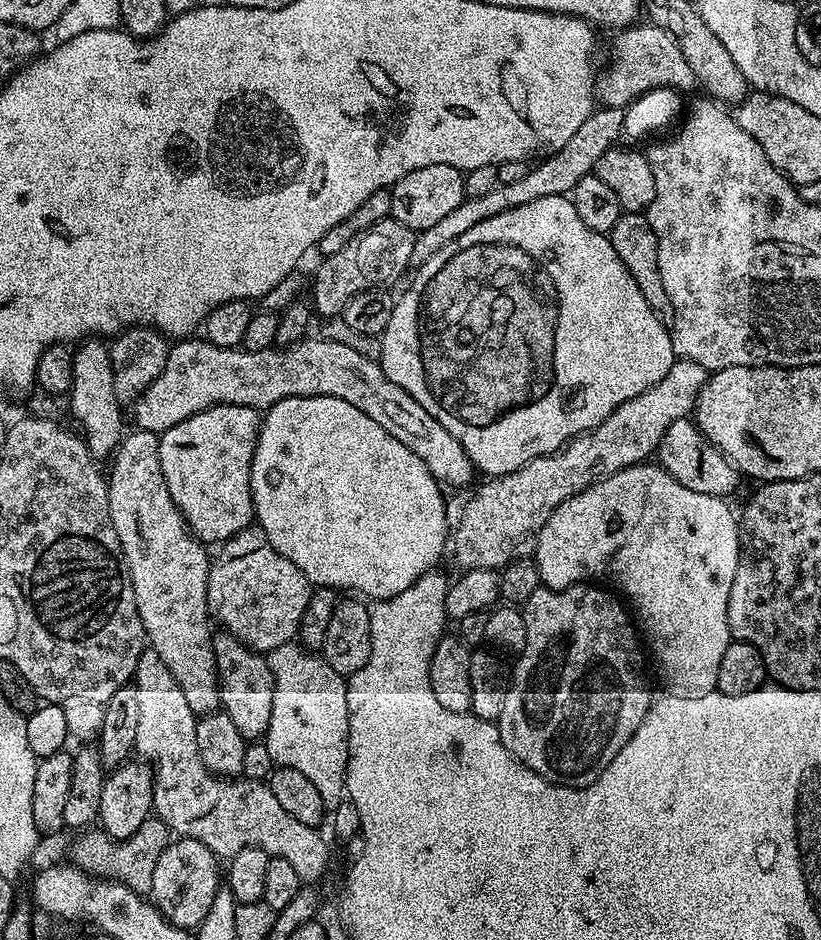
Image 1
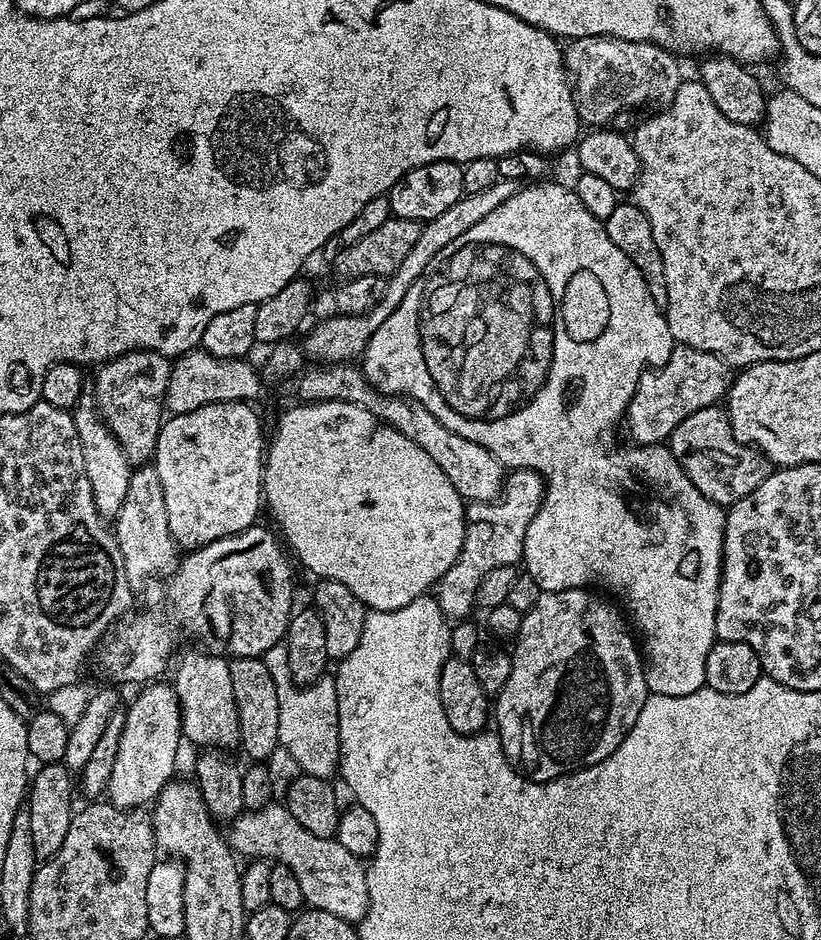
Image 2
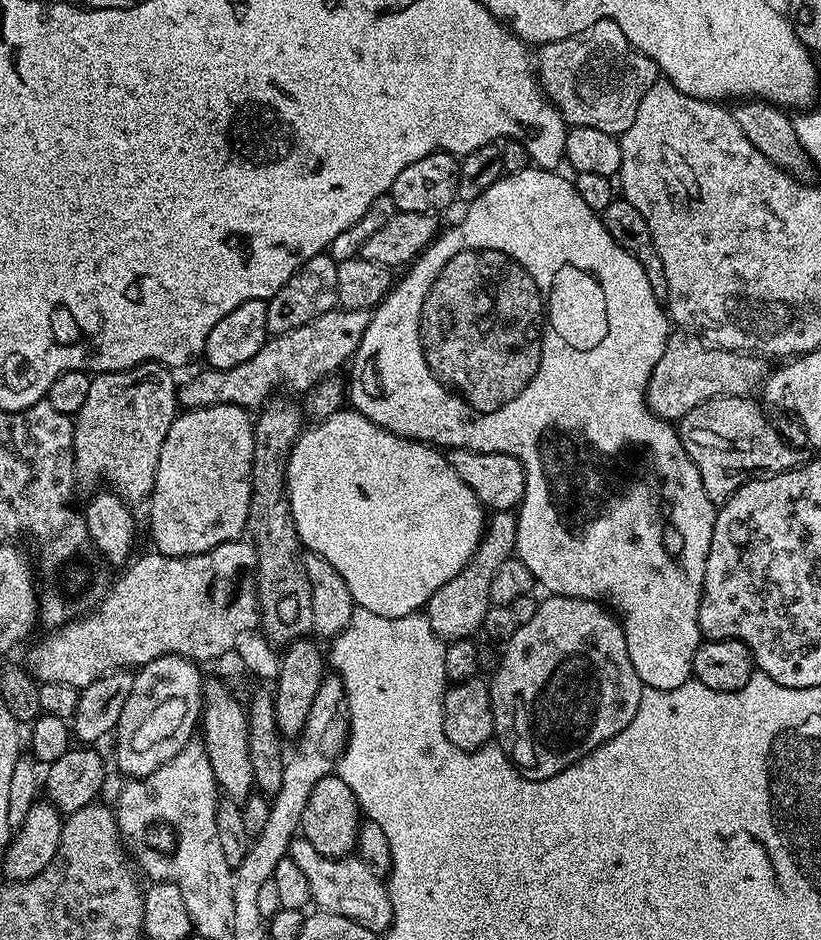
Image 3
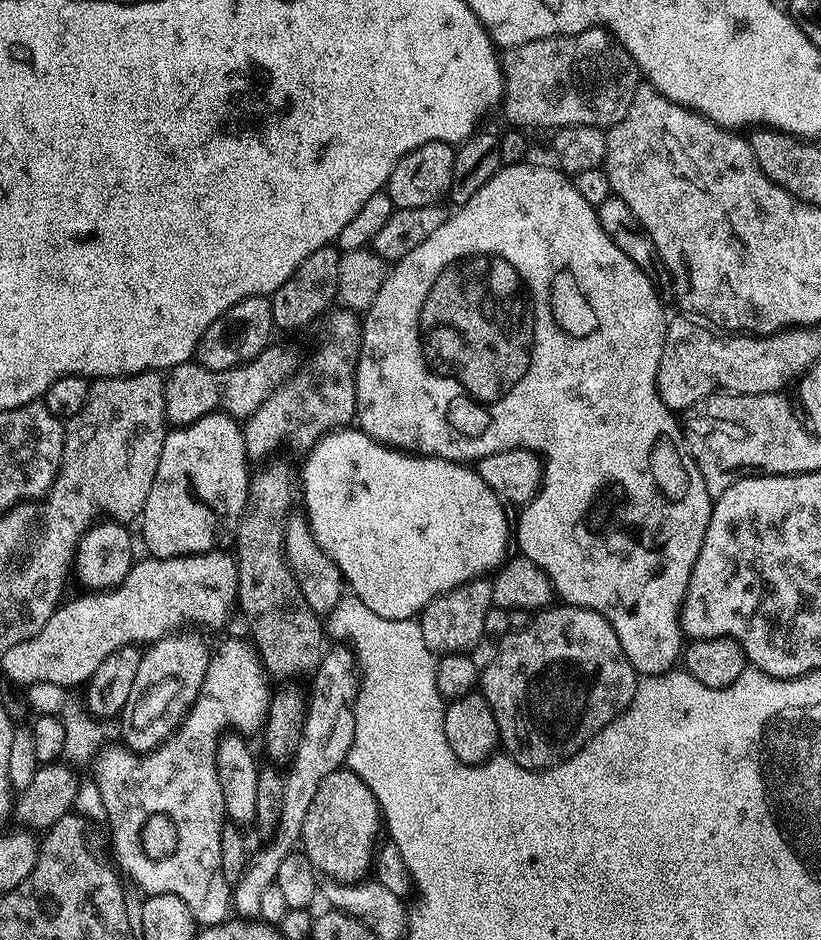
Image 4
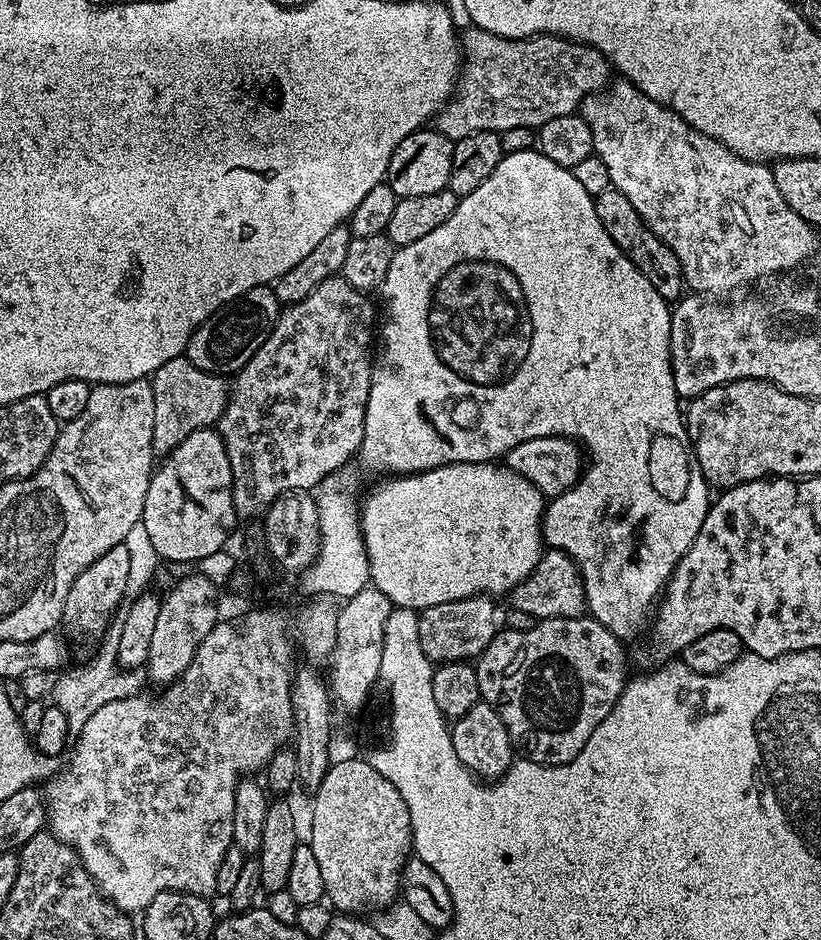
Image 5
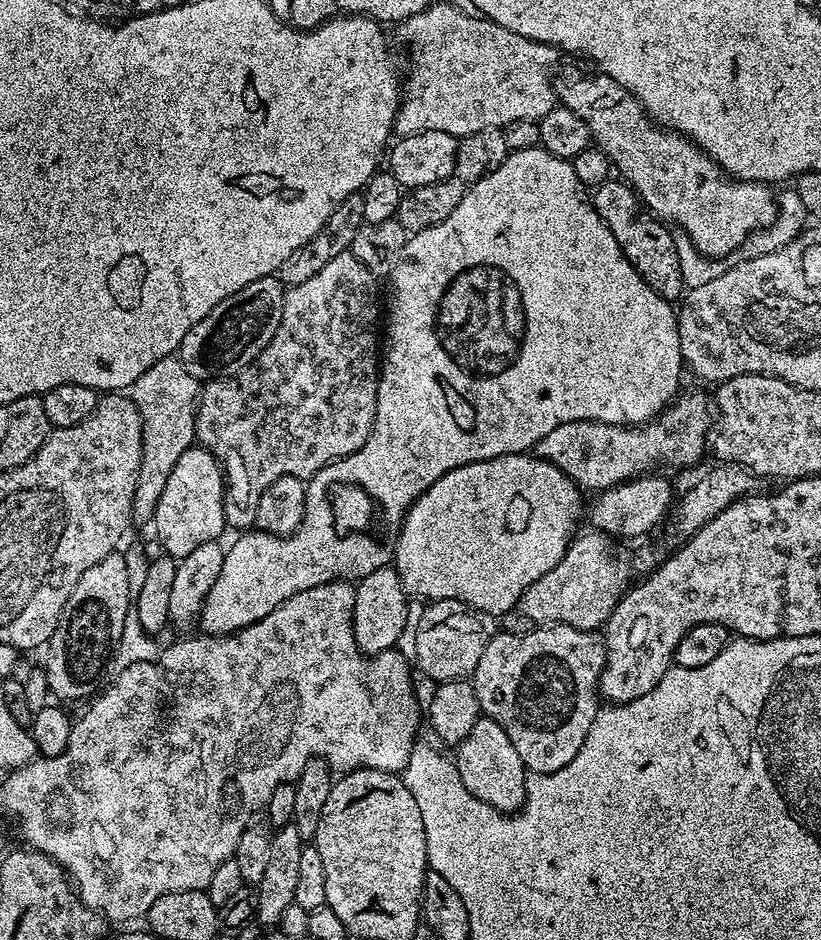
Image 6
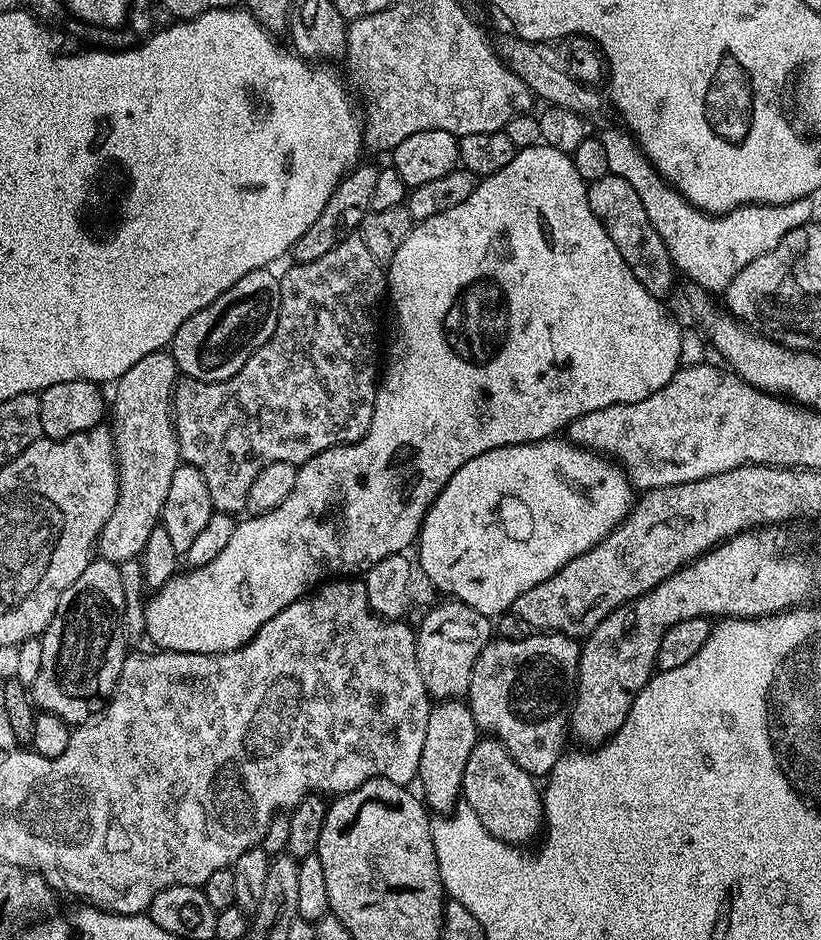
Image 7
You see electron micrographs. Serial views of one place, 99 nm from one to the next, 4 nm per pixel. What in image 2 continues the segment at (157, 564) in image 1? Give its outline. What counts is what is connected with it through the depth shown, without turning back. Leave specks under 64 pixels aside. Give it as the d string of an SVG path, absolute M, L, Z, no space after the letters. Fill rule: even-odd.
M140 466L133 471L128 479L126 502L122 502L122 510L114 518L114 531L129 584L139 586L155 576L167 577L177 567L178 545L170 534L170 522L166 522L166 498L162 498L162 482L155 467ZM207 650L199 651L200 652L186 653L180 661L177 659L174 664L174 672L176 668L174 687L176 689L176 697L180 699L180 726L182 729L183 739L187 741L187 743L189 740L192 744L201 744L199 747L204 750L232 750L232 747L235 749L240 742L240 731L238 730L238 705L234 703L234 682L230 678L230 663L223 655L213 654Z

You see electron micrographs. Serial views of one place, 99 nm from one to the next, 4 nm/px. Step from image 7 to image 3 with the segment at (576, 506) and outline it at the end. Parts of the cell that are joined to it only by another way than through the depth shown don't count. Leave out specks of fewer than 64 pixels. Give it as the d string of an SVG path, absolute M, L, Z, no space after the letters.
M341 410L323 417L316 423L320 424L314 425L313 428L305 427L301 431L288 459L288 501L301 545L307 551L330 562L330 566L334 566L334 570L342 574L353 601L359 607L370 610L374 614L382 614L386 618L402 618L419 613L427 605L434 590L450 582L450 578L454 578L454 574L463 570L476 553L476 547L480 545L486 527L484 505L480 503L474 490L470 490L470 486L466 486L466 482L458 478L458 474L450 466L447 455L431 444L422 444L418 440L407 440L405 436L395 436L393 432L380 428L374 422L370 422L370 418L366 418L355 410Z

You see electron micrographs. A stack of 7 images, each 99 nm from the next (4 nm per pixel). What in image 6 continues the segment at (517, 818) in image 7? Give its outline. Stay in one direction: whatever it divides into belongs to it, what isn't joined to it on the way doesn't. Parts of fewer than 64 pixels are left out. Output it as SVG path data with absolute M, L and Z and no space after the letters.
M481 715L474 722L470 734L455 745L454 752L454 763L462 778L462 786L466 786L474 798L494 806L499 812L511 814L520 811L524 804L526 769L522 758L518 758L518 750L514 750L514 742L506 738L506 730L502 730L498 722Z

